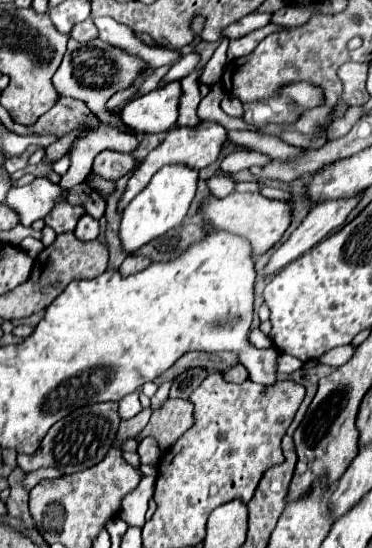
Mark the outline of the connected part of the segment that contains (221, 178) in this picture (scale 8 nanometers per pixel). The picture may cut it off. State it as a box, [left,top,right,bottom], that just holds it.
[208,175,235,198]

